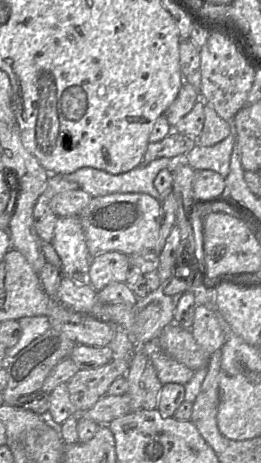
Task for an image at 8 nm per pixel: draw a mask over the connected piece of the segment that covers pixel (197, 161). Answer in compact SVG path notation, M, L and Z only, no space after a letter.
M233 121L228 122L232 122L232 132L228 137L210 147L195 145L191 151L181 158L181 163L187 163L194 171L213 170L226 178L235 143Z

